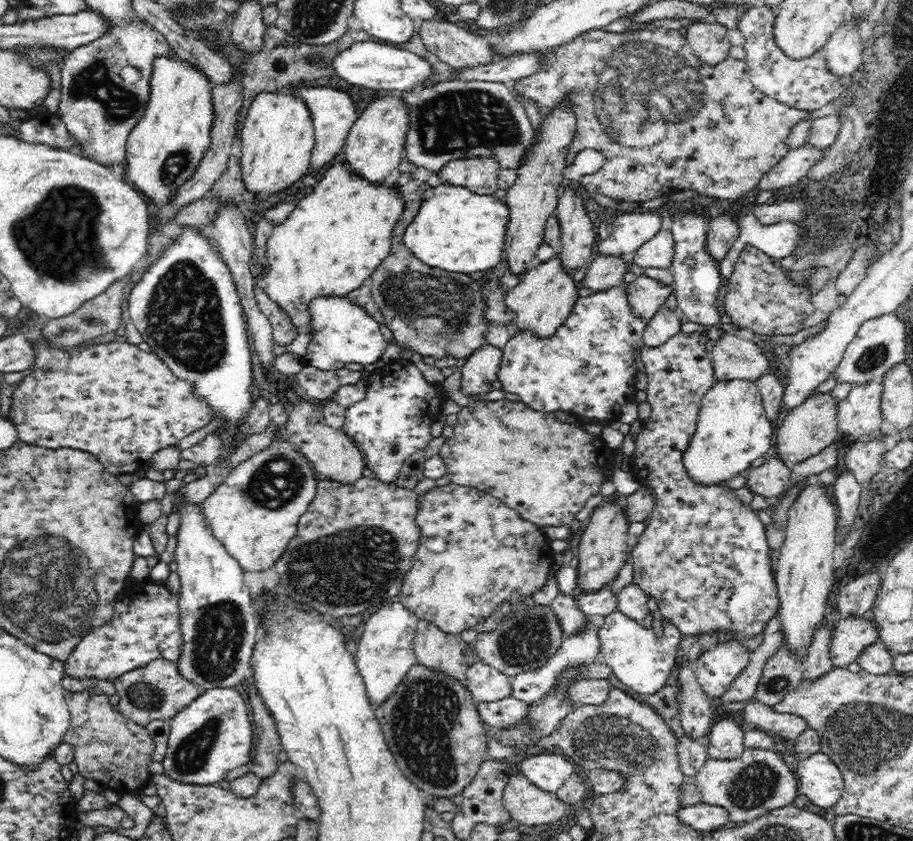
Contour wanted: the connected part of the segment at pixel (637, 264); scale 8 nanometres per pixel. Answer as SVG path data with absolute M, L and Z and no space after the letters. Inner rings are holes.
M660 229L654 238L645 242L634 254L631 263L640 272L644 268L669 269L675 255L675 240L671 231Z

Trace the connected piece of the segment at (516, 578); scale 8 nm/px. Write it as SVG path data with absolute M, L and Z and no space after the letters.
M449 483L436 486L424 494L418 494L420 511L417 521L422 531L419 550L416 551L411 570L405 574L396 599L414 612L418 620L424 617L435 622L444 633L460 635L471 630L502 604L520 603L520 598L538 592L548 578L554 564L551 541L534 523L520 518L516 510L508 508L502 500L474 487L462 487Z

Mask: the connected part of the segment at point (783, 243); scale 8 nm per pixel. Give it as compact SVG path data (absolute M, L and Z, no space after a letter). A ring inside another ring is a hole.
M753 205L746 211L738 212L739 218L739 246L751 244L774 258L786 258L796 250L800 244L804 229L789 221L778 221L777 224L765 226L758 222L753 212Z

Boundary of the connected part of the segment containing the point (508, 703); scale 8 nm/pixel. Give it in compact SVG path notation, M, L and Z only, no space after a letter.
M509 697L496 702L476 703L480 718L484 723L501 728L514 728L515 724L527 720L526 713L530 704Z

